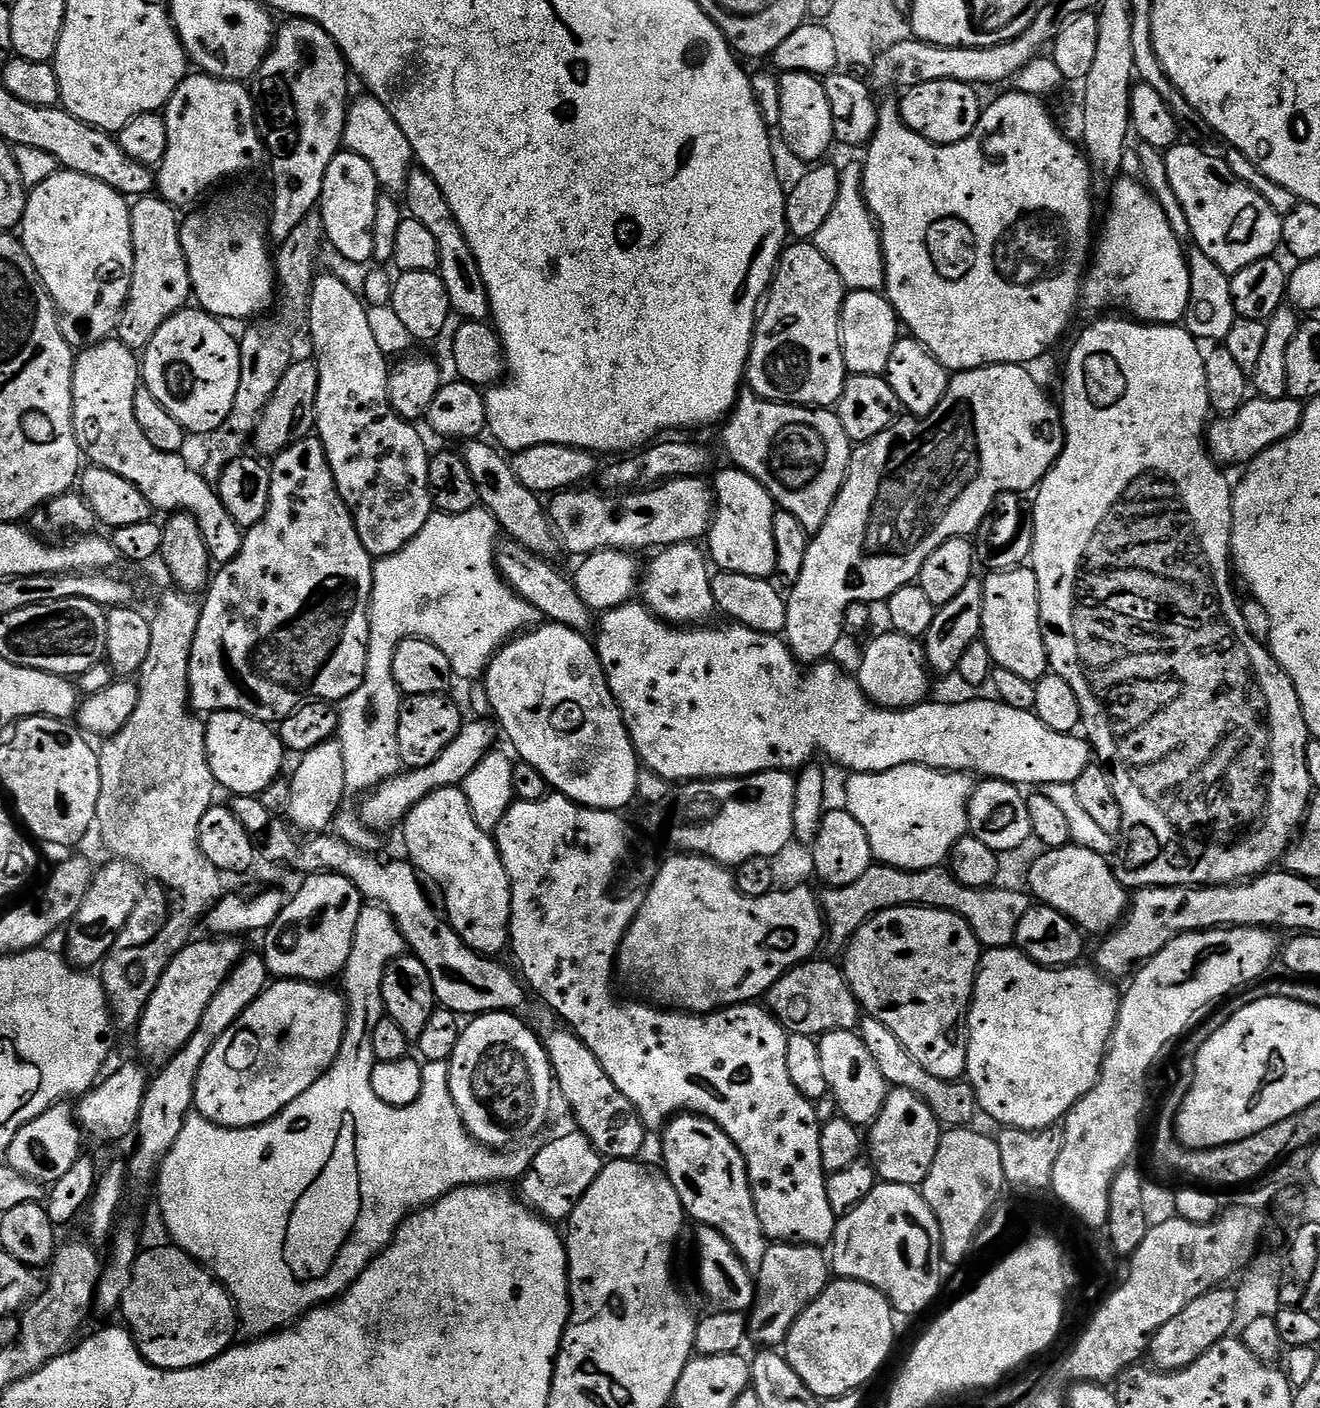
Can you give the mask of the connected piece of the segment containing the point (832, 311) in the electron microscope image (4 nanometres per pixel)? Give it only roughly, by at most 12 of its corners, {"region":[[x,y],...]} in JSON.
{"region":[[792,242],[756,321],[746,384],[831,409],[849,371],[846,289]]}

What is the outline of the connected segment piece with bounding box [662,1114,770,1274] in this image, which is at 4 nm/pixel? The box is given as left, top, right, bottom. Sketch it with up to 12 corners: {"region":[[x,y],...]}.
{"region":[[673,1116],[662,1171],[687,1219],[749,1272],[770,1243],[744,1155],[715,1122]]}

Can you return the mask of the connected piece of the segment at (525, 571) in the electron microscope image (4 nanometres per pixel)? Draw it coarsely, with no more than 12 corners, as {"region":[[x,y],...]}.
{"region":[[496,549],[500,575],[545,621],[582,633],[593,609],[543,556]]}

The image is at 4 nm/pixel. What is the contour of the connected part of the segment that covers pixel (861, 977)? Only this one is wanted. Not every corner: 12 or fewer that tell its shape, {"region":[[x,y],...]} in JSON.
{"region":[[887,908],[842,956],[861,1009],[934,1078],[968,1071],[980,941]]}

